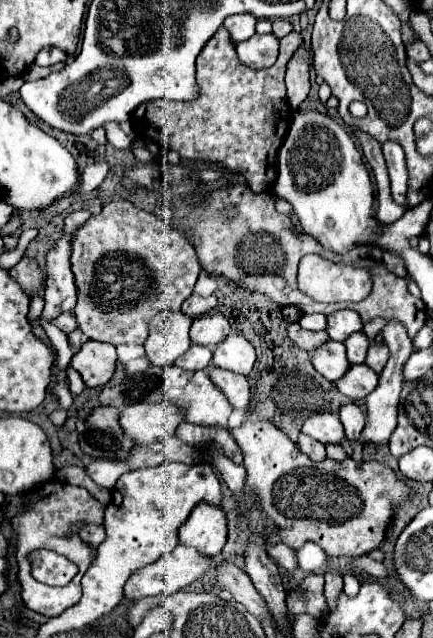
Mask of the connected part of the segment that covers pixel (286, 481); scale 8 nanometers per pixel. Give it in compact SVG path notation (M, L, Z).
M247 419L243 421L241 427L233 429L231 435L235 437L245 457L247 485L251 485L255 493L259 493L263 515L271 517L279 525L281 529L279 535L283 537L283 543L289 545L291 549L297 549L299 545L307 541L313 541L335 557L367 555L369 551L381 545L381 541L385 539L387 527L395 517L397 507L401 507L413 491L399 477L379 477L379 461L357 463L351 457L345 457L343 461L335 461L329 457L325 457L323 461L313 461L311 457L301 453L299 447L283 431L279 431L271 421Z

